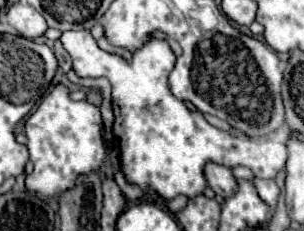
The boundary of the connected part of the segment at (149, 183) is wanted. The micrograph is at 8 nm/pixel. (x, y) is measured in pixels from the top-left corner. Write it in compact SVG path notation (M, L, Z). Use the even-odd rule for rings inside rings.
M65 31L61 37L63 47L73 59L73 69L79 77L107 77L112 87L114 113L113 134L119 147L121 171L131 185L143 191L147 203L159 205L157 195L165 201L177 195L195 197L207 187L203 173L205 163L225 165L229 169L243 165L255 171L261 179L275 179L285 169L287 145L269 137L249 139L225 133L209 125L199 111L191 111L183 101L175 99L169 89L169 73L175 67L175 53L165 39L151 37L143 47L133 51L131 61L121 55L99 49L93 35L83 31Z

